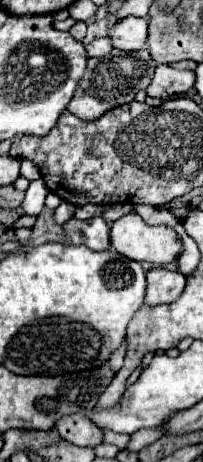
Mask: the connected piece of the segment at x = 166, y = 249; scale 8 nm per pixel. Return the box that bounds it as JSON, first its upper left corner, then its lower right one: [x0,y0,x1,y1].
[110,213,182,265]

